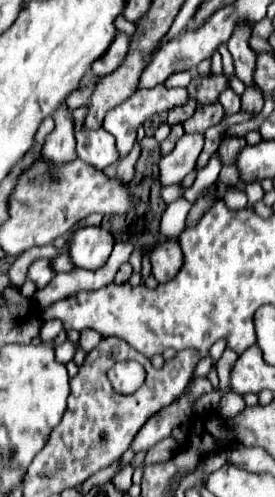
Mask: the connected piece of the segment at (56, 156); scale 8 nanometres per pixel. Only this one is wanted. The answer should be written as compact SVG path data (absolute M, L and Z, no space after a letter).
M66 104L60 106L60 110L54 114L56 128L46 138L46 144L42 148L42 156L46 160L52 160L52 164L64 164L72 158L76 158L74 152L74 120L72 112Z

